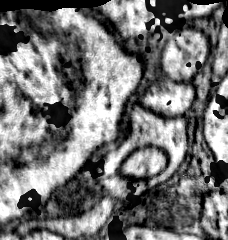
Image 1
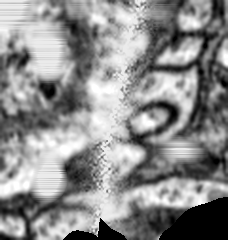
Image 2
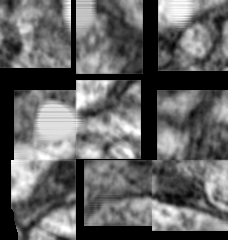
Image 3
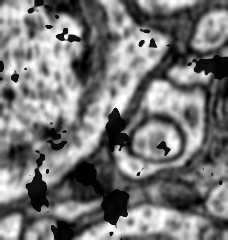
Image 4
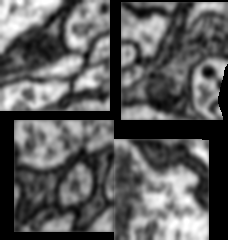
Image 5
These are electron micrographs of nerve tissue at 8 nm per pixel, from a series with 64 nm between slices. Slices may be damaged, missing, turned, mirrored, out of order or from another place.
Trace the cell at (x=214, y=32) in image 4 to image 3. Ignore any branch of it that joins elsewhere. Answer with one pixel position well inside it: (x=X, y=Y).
(x=196, y=41)

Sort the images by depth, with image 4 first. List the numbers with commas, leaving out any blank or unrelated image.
4, 1, 2, 3, 5

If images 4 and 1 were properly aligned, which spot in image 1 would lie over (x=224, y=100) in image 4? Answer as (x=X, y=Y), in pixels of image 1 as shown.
(x=208, y=124)

